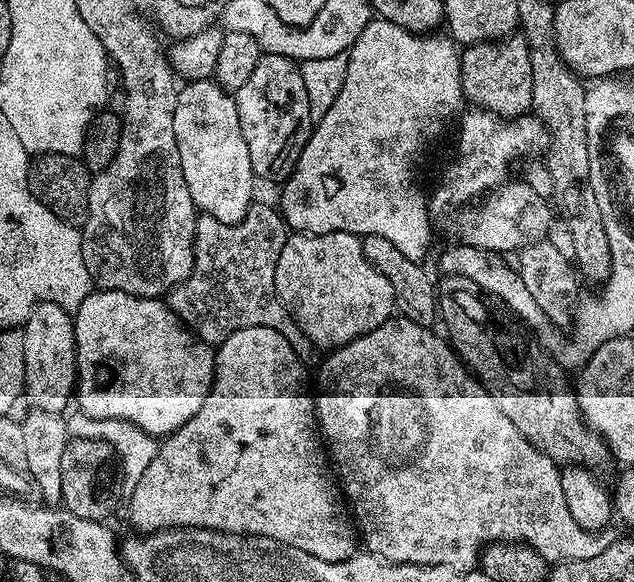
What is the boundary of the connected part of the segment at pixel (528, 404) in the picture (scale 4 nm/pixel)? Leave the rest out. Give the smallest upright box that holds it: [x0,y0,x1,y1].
[505,390,611,472]

